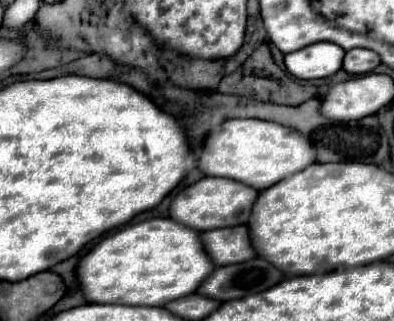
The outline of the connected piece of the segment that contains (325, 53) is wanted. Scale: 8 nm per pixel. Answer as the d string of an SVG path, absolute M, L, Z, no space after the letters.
M317 42L297 52L285 54L285 66L287 72L299 80L327 78L341 70L343 56L345 50L341 50L341 46L335 46L333 42Z

